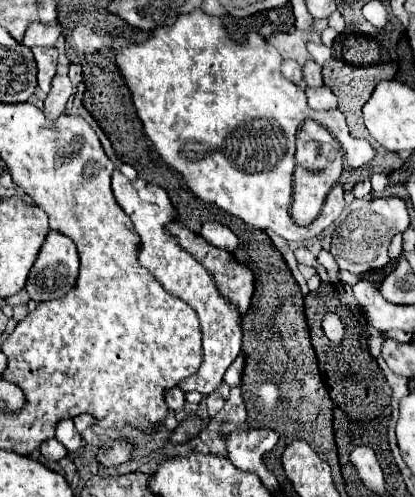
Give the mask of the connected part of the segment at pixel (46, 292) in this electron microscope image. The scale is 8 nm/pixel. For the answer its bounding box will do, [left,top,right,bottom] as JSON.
[25,231,79,303]

